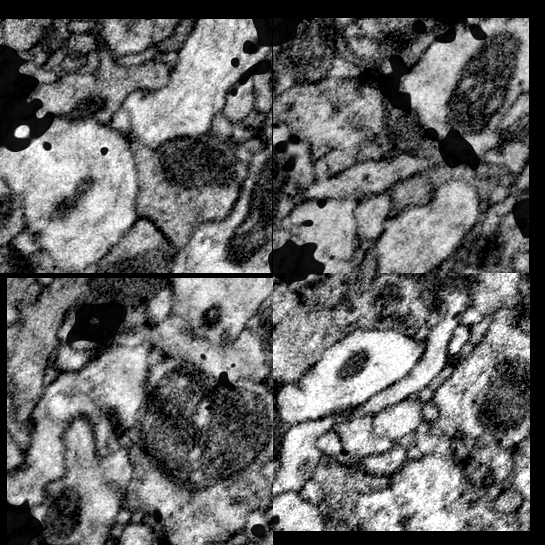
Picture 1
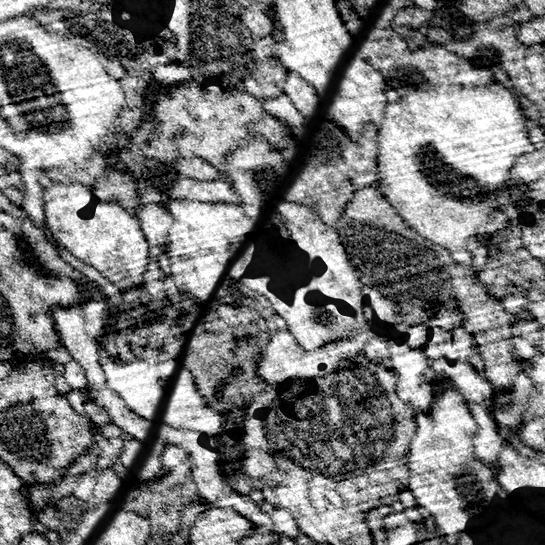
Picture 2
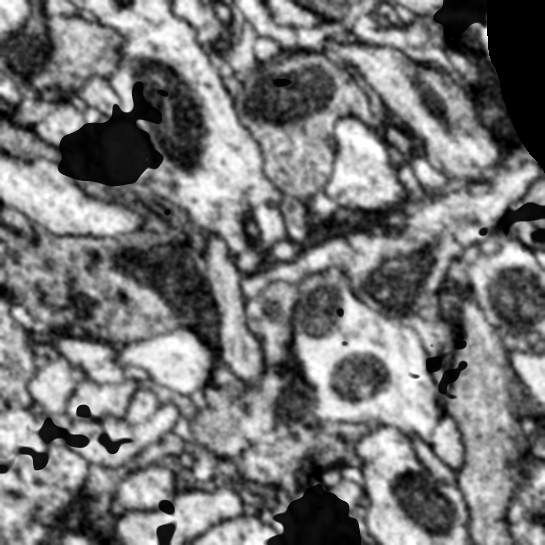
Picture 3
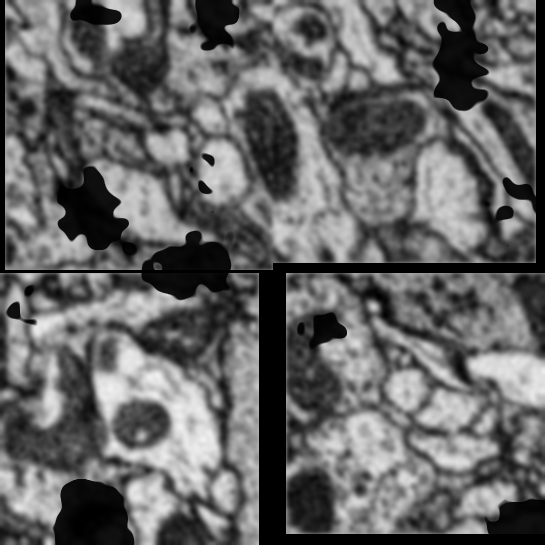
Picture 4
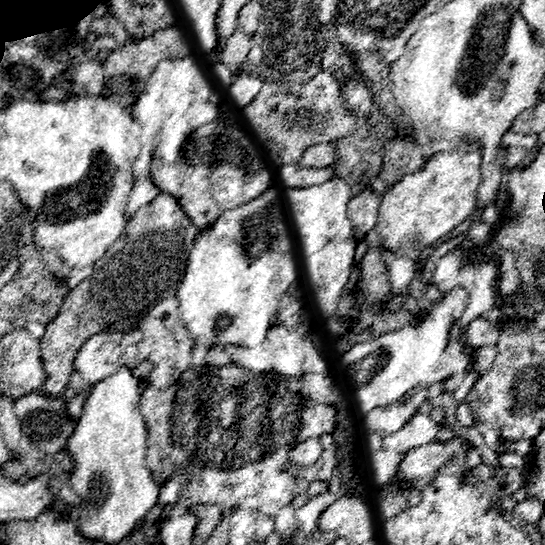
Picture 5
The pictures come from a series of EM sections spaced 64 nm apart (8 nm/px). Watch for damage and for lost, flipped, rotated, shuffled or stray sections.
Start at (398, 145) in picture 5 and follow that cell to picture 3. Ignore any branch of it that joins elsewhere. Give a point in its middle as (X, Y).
(18, 142)

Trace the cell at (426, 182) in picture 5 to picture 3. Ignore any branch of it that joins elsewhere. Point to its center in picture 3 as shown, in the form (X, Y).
(44, 191)

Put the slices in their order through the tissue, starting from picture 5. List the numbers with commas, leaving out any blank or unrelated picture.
5, 2, 1, 4, 3

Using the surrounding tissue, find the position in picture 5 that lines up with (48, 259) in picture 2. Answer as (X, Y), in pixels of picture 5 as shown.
(484, 223)

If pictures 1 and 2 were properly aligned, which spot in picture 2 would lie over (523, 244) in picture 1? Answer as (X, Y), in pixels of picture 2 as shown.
(0, 249)

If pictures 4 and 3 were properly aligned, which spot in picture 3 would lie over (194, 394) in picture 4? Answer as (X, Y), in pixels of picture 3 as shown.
(410, 343)

